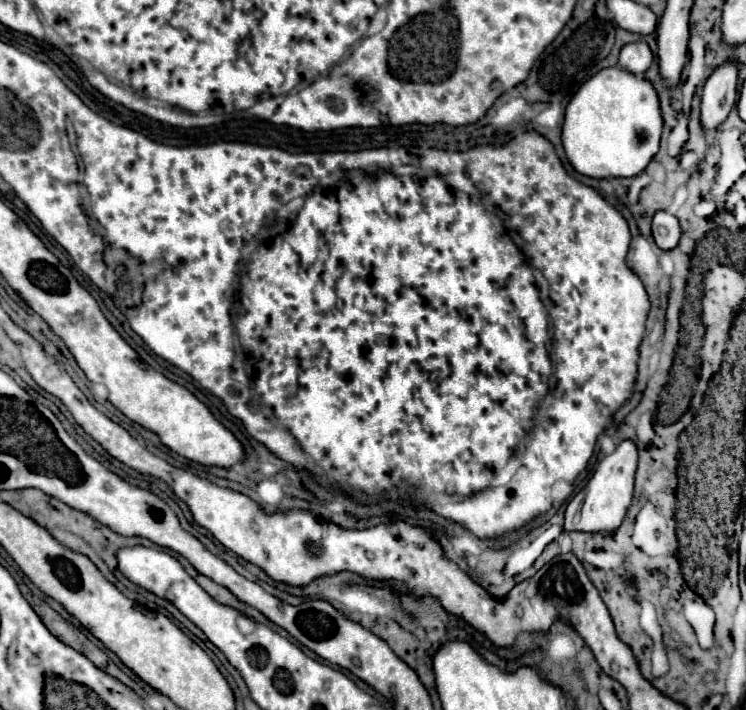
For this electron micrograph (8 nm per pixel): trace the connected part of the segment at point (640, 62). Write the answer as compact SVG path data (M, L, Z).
M636 41L636 43L628 43L622 47L618 65L622 69L628 69L634 75L642 75L652 65L652 61L654 61L654 55L652 55L648 43Z

